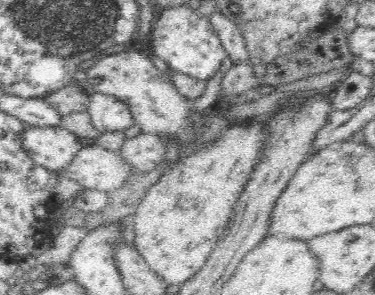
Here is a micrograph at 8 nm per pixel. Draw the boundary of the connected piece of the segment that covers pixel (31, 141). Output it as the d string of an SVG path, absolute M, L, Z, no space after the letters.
M27 126L20 135L23 149L36 164L59 176L71 166L71 160L86 143L59 126Z

